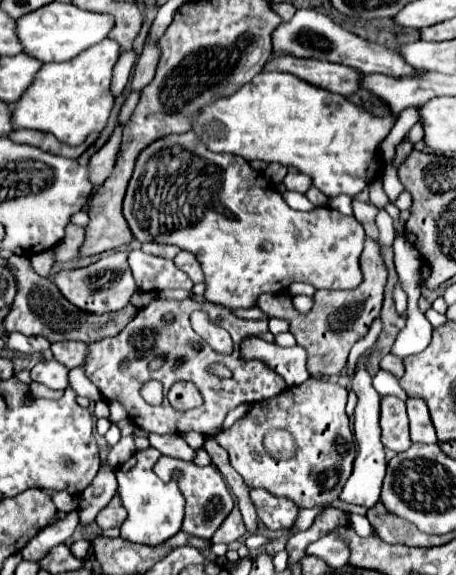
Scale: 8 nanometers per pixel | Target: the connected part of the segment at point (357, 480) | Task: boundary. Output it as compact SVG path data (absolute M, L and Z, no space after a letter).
M368 351L360 357L356 373L352 377L352 391L358 395L358 405L354 409L354 433L356 433L356 443L358 443L358 455L354 461L354 471L344 485L344 491L340 493L340 499L346 503L356 503L366 509L376 505L380 501L380 487L382 479L386 473L386 459L384 459L384 445L380 443L380 425L378 425L378 415L380 415L380 395L372 385L370 373L366 373L364 361L368 357Z

